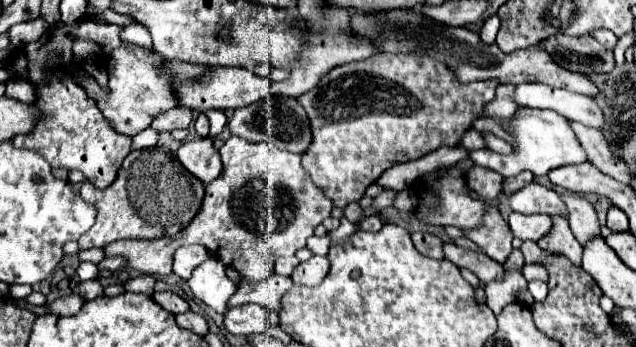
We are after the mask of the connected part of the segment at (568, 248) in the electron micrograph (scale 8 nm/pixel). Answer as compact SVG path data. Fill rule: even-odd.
M552 217L552 219L554 219L552 231L538 241L538 247L542 247L542 251L550 251L550 255L554 255L554 253L564 255L576 267L580 267L580 261L582 261L582 245L572 235L568 221L562 219L562 217Z

